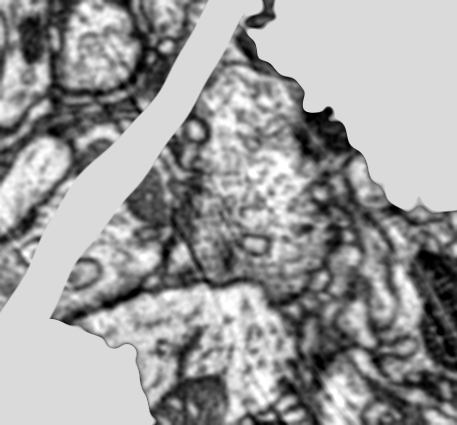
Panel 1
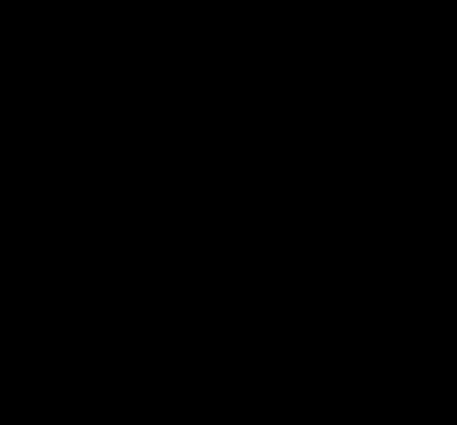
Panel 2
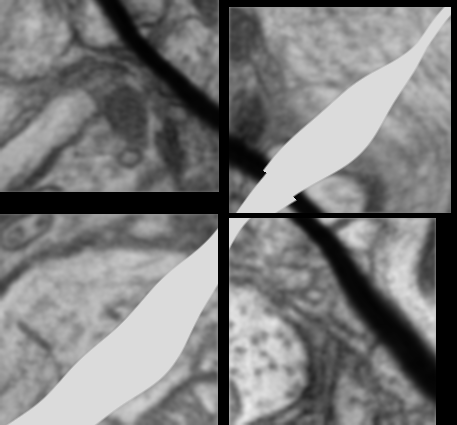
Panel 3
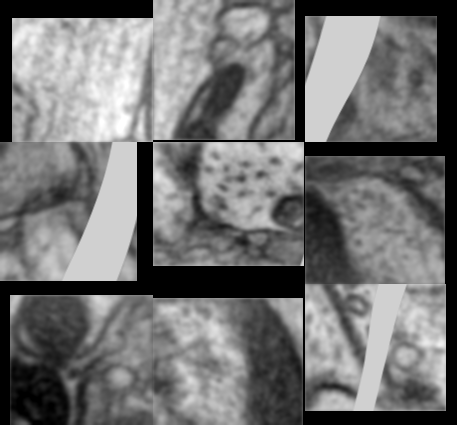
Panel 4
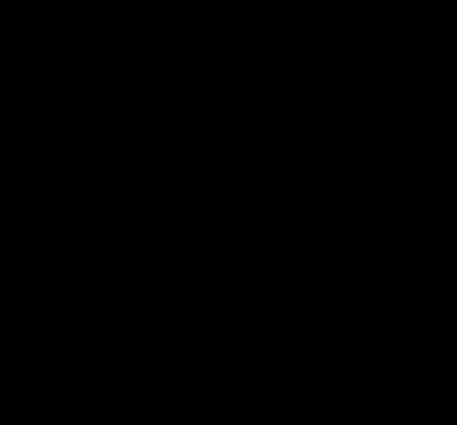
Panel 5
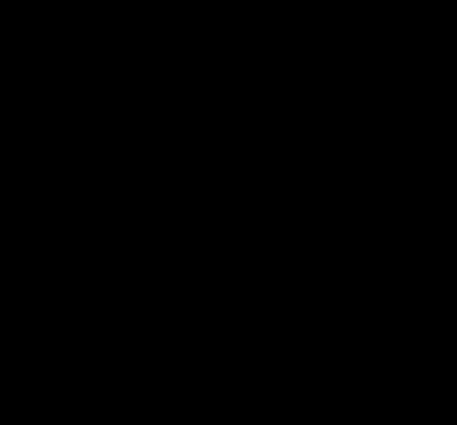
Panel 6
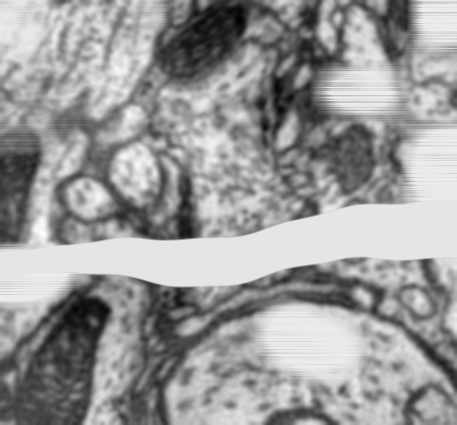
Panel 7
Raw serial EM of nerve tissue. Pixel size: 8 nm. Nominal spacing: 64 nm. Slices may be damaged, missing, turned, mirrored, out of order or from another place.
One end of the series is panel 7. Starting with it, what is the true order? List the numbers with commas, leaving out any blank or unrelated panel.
7, 3, 1, 4

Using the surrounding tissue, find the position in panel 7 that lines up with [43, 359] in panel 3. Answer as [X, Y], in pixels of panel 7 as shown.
[413, 419]

